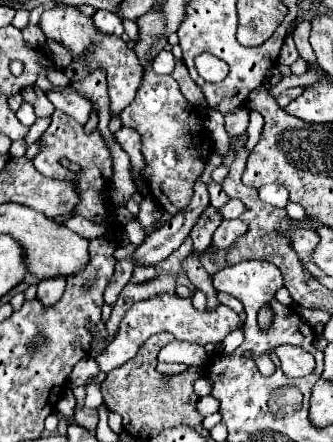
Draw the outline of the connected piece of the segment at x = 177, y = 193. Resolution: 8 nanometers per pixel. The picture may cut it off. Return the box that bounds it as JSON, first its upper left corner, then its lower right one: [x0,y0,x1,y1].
[120,68,212,214]

